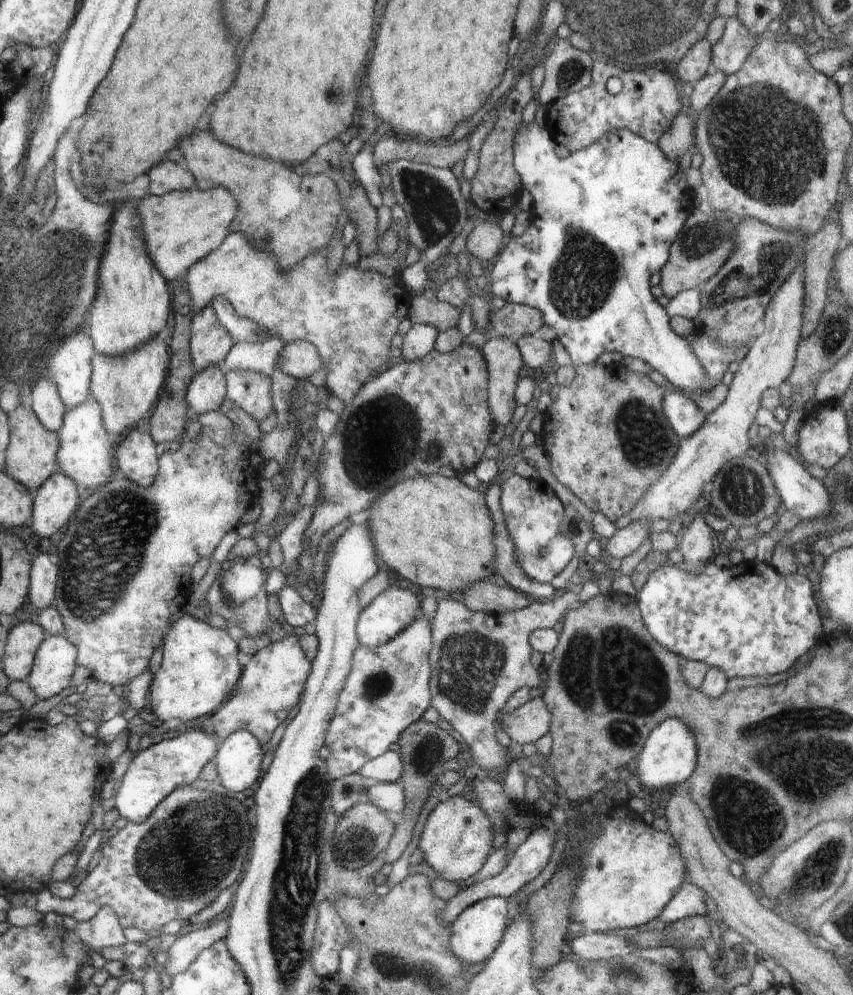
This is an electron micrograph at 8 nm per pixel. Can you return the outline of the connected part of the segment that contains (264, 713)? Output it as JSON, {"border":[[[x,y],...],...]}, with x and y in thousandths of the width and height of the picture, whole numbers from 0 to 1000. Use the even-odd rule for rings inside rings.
{"border":[[[338,638],[328,645],[317,647],[307,653],[300,655],[293,662],[290,669],[285,670],[284,678],[278,686],[277,694],[271,697],[267,706],[263,707],[246,722],[246,727],[251,731],[253,742],[260,746],[279,734],[291,734],[298,738],[300,744],[308,750],[319,742],[319,738],[328,728],[331,728],[340,715],[352,706],[352,699],[356,694],[359,681],[365,673],[365,664],[359,661],[351,647],[347,638]]]}

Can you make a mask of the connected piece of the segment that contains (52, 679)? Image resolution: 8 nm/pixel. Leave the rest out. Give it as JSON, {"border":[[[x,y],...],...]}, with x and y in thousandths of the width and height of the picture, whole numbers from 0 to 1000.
{"border":[[[75,638],[57,639],[56,643],[46,650],[46,656],[41,658],[41,672],[38,673],[36,681],[33,681],[32,685],[47,704],[57,703],[70,693],[82,690],[82,679],[87,677],[90,665],[89,651],[87,646],[75,641]]]}

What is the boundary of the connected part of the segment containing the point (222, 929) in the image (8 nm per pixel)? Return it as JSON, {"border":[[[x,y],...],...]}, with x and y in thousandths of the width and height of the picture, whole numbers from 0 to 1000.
{"border":[[[263,924],[249,927],[243,933],[234,933],[203,944],[202,949],[193,953],[197,965],[192,970],[185,971],[186,975],[192,973],[192,977],[200,984],[206,979],[212,979],[223,972],[237,955],[246,953],[256,945],[265,944],[267,935],[267,925]]]}

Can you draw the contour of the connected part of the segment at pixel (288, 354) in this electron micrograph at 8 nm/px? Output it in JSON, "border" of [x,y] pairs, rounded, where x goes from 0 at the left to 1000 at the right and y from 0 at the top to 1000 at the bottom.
{"border":[[[342,343],[333,346],[324,369],[347,382],[356,382],[377,371],[377,368],[372,350],[365,344]]]}

